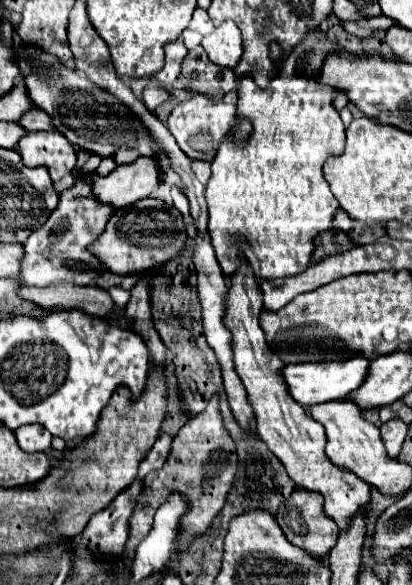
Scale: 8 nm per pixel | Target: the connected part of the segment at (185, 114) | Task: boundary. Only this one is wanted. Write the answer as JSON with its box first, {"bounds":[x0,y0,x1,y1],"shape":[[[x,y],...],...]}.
{"bounds":[168,96,252,162],"shape":[[[194,96],[190,100],[180,102],[170,118],[168,118],[168,128],[172,132],[172,136],[176,138],[178,146],[182,148],[182,152],[190,158],[190,160],[206,160],[212,162],[216,156],[218,146],[222,144],[222,138],[236,128],[236,142],[248,142],[250,134],[252,134],[252,124],[248,120],[240,120],[236,116],[236,104],[226,104],[226,102],[212,102],[204,96]]]}

